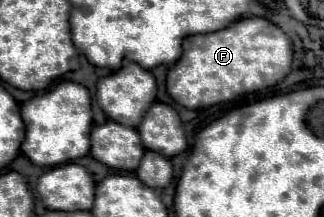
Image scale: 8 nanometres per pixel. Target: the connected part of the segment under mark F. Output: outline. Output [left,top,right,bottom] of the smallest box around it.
[167,18,291,108]

